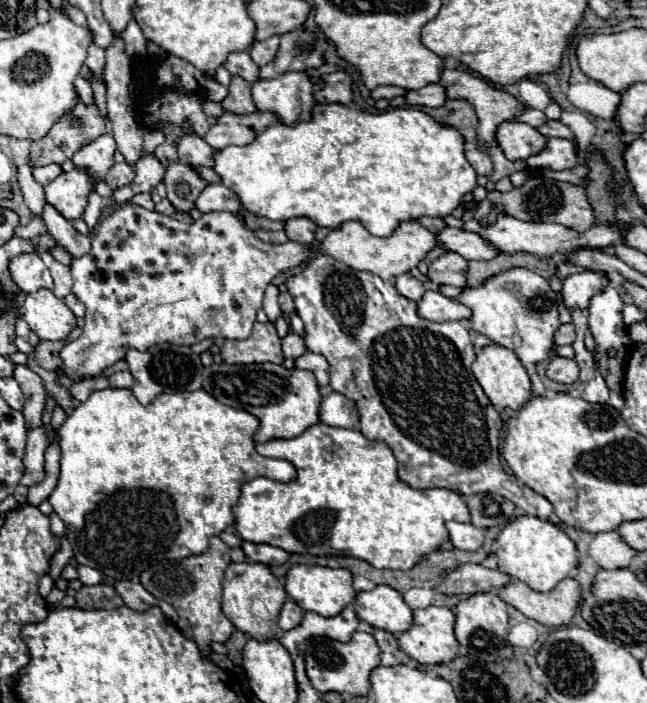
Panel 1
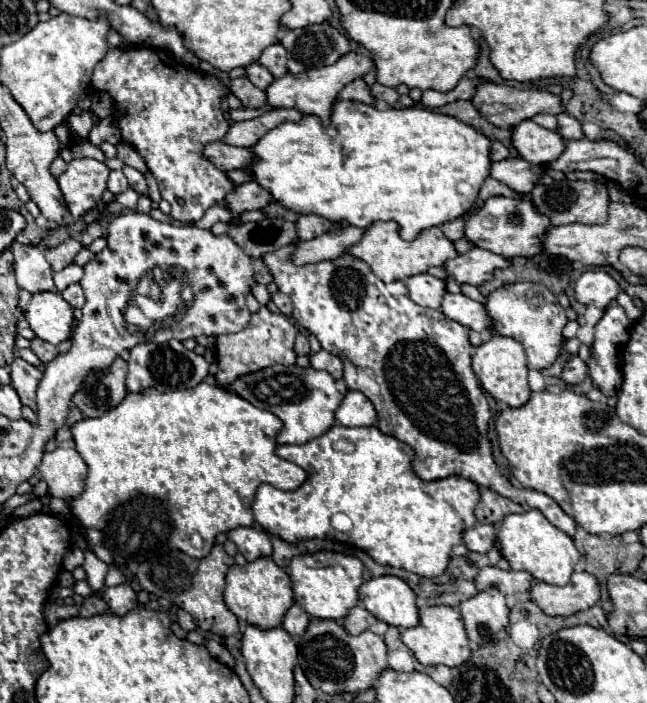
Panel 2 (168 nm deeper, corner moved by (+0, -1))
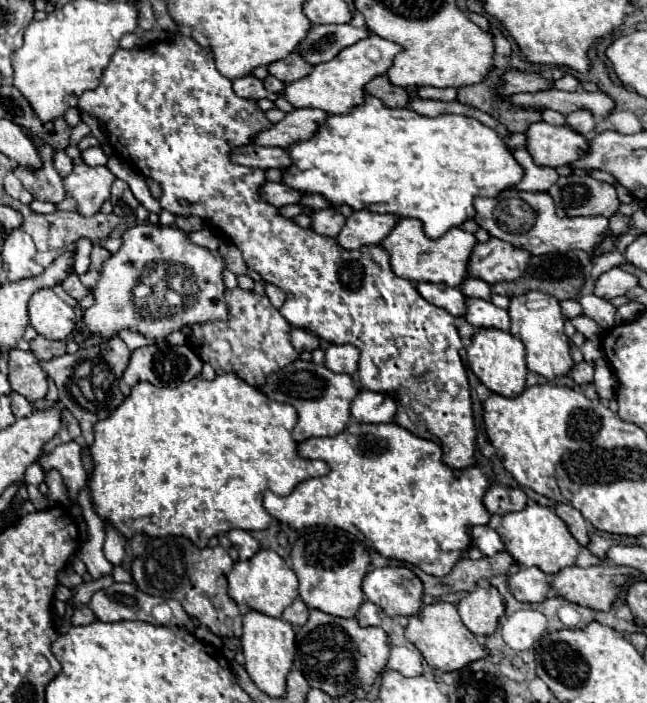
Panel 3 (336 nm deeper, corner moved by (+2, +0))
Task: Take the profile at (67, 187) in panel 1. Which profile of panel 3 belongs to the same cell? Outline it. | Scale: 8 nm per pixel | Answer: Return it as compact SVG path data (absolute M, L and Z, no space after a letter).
M74 164L70 176L64 178L66 194L76 200L76 212L92 216L100 210L104 200L110 198L110 184L114 174L106 166L90 168L86 164Z

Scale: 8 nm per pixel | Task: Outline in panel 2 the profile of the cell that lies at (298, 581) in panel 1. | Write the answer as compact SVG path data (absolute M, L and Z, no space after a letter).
M328 549L296 555L290 563L294 601L312 617L342 621L348 615L348 611L358 605L358 587L364 581L362 571L364 563L354 555L344 555Z

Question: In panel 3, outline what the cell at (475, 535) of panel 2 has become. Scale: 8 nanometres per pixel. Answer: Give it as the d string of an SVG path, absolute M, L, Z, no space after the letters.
M474 526L472 528L472 544L484 554L484 556L494 556L496 552L504 550L504 544L500 536L488 528L488 526Z

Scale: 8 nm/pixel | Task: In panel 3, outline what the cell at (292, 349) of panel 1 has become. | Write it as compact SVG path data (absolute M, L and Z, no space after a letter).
M292 328L292 346L298 350L298 352L312 352L314 348L320 346L320 340L308 332L308 330L302 330L302 328Z

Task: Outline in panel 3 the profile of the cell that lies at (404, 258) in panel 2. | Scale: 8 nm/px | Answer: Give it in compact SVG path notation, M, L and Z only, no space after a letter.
M400 218L390 234L380 242L380 248L388 252L392 272L400 278L412 282L444 282L448 286L460 286L460 282L466 278L466 262L474 244L474 234L468 234L460 228L452 228L440 238L428 240L422 232L420 220Z

